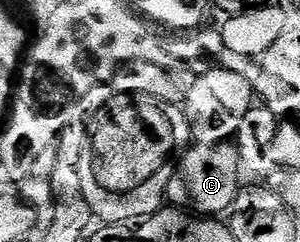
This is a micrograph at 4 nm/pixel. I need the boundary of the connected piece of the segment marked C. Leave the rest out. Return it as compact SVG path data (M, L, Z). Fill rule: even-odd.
M220 142L214 146L190 145L181 155L177 170L169 181L168 201L174 207L184 208L197 216L224 215L232 210L233 201L237 199L238 189L242 185L241 161L241 151L229 142Z

